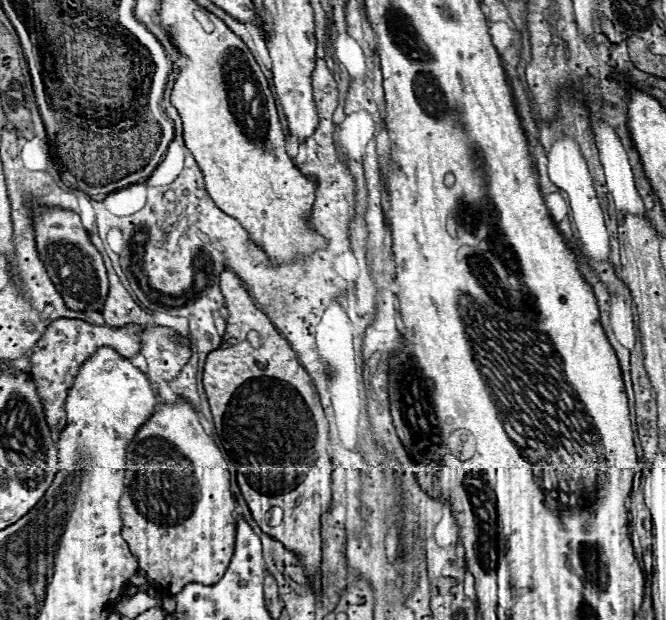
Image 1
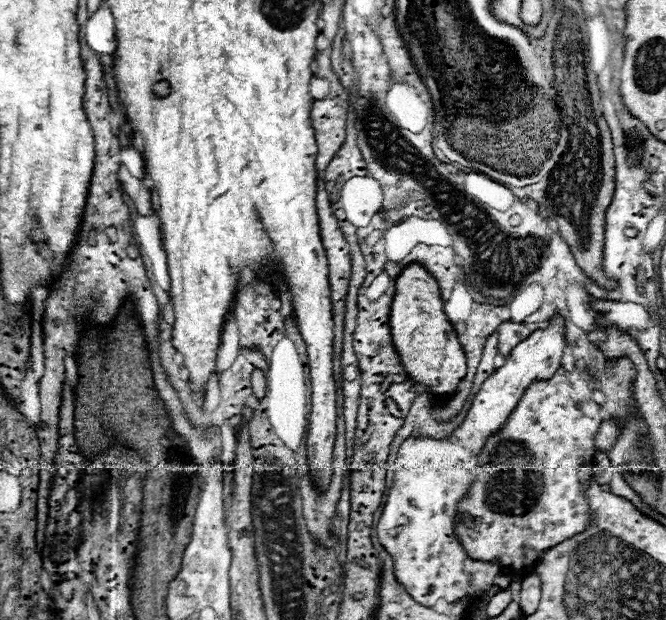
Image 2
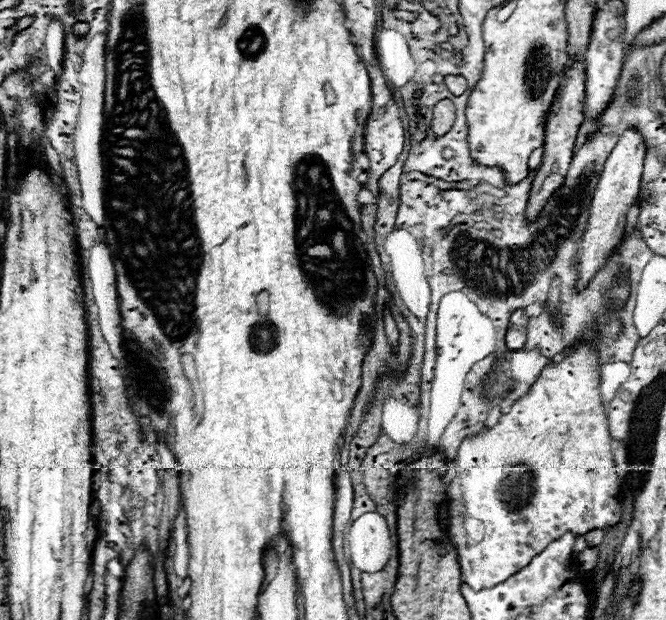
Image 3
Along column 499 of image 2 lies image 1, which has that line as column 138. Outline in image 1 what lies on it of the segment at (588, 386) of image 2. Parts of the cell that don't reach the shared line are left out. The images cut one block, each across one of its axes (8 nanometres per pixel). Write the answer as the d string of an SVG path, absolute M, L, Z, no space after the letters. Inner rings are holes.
M178 400L176 404L170 404L170 406L158 406L156 412L148 418L148 422L138 430L138 434L134 436L134 440L130 442L128 446L128 458L126 458L126 476L124 476L124 494L122 494L122 500L120 500L120 510L122 510L122 536L124 540L128 542L132 554L138 558L138 564L140 568L160 586L164 588L168 594L178 594L186 584L190 582L198 582L198 584L216 584L230 560L232 560L232 552L234 552L234 534L236 534L236 520L232 518L232 510L236 508L236 502L234 502L234 496L230 492L230 472L228 470L228 462L224 458L221 450L218 450L218 446L212 442L212 438L204 432L194 408L184 402L184 400Z

